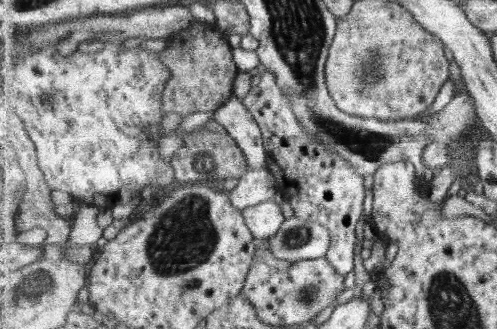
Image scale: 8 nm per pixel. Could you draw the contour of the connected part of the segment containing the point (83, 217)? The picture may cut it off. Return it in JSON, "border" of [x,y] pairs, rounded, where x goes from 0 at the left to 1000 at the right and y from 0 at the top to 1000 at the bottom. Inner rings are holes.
{"border":[[[163,623],[149,660],[149,681],[139,711],[139,739],[191,751],[193,733],[205,723],[211,705],[197,684],[197,647],[201,647],[197,626]]]}

